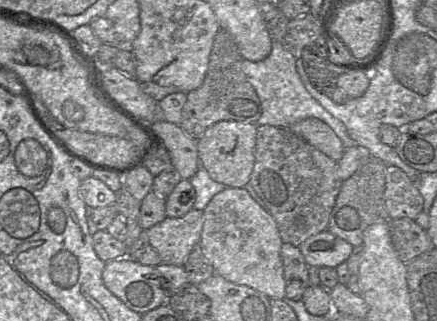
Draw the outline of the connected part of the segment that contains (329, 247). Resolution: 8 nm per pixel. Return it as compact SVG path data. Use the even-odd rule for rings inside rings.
M324 230L307 238L298 247L308 266L335 268L338 264L346 262L354 246Z

